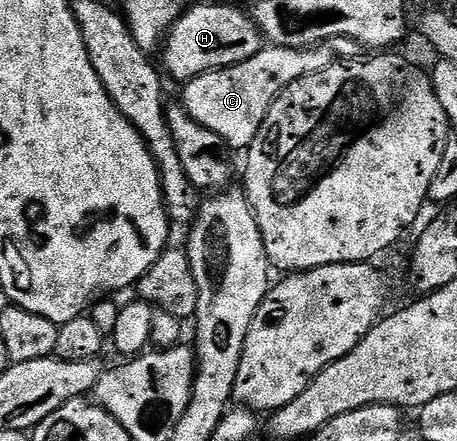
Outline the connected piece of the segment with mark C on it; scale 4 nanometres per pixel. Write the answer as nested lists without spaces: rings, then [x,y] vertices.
[[[342,36],[312,48],[265,46],[259,54],[255,54],[255,58],[247,58],[247,62],[239,62],[230,68],[211,70],[188,81],[184,85],[183,106],[191,114],[191,118],[199,122],[199,126],[207,126],[207,130],[219,134],[219,138],[223,138],[230,149],[245,150],[259,134],[269,107],[275,103],[283,89],[299,78],[315,74],[338,61],[360,57],[362,52],[362,45],[356,40]]]

